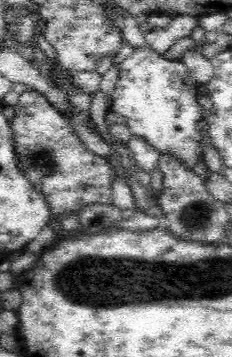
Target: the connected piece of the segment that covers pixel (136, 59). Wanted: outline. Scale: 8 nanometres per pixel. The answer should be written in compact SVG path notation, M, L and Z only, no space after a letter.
M148 46L134 49L131 56L127 57L118 67L119 76L116 87L112 93L111 111L126 117L125 123L132 135L137 135L146 140L162 155L173 155L186 167L194 167L203 158L204 147L200 139L205 132L202 129L204 119L210 111L204 110L198 103L197 81L190 75L186 64L164 58Z

